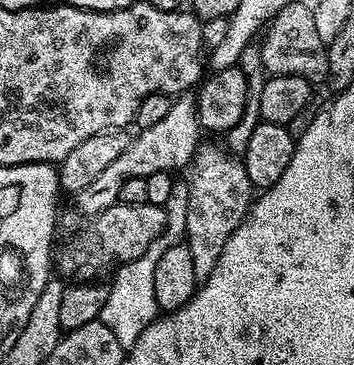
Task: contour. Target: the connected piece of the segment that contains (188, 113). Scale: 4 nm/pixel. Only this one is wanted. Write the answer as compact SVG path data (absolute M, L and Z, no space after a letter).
M185 94L173 100L171 110L167 110L167 115L160 122L155 122L155 126L147 126L140 129L129 141L127 150L91 182L91 186L79 190L73 197L73 208L84 218L98 216L103 210L107 210L111 205L118 203L123 188L123 182L127 178L139 178L140 176L150 176L156 172L172 173L173 168L181 168L192 161L197 153L199 141L203 136L201 124L197 121L197 101L192 95Z

